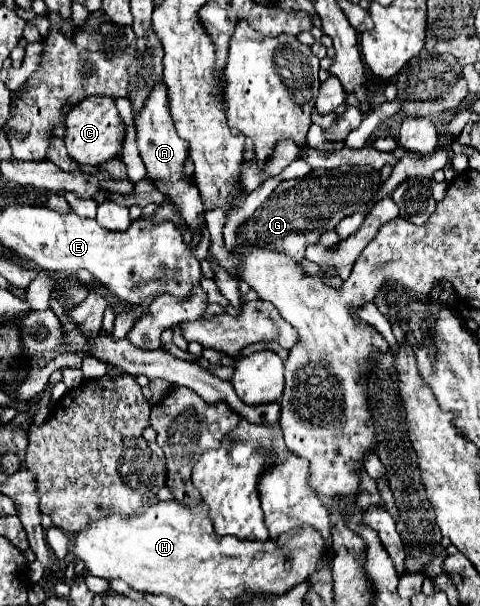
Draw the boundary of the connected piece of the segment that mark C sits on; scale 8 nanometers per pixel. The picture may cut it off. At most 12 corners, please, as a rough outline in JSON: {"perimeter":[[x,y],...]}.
{"perimeter":[[92,95],[64,119],[76,163],[110,161],[124,139],[112,97]]}

